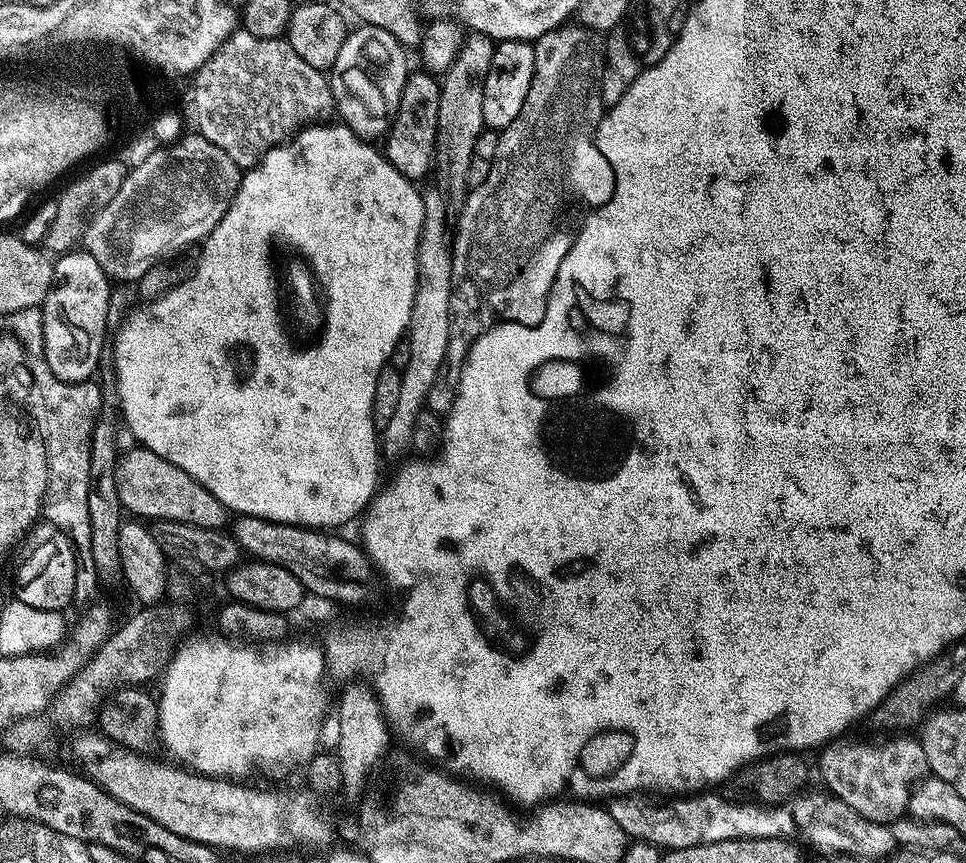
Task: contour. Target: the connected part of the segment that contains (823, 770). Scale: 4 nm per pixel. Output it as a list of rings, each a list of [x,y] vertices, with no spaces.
[[[892,734],[889,740],[833,739],[818,752],[821,785],[850,810],[858,810],[862,818],[885,825],[899,820],[908,811],[908,795],[914,785],[928,772],[919,739],[908,735],[912,734]]]

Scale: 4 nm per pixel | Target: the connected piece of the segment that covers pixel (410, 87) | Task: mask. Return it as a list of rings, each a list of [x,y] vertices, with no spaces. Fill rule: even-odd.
[[[427,70],[413,71],[404,83],[400,105],[392,119],[382,151],[390,163],[408,180],[420,182],[433,171],[436,163],[436,135],[438,134],[438,104],[441,81]]]

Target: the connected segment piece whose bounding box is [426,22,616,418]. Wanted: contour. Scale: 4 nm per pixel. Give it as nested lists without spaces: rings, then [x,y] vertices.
[[[568,22],[561,27],[550,30],[546,34],[542,34],[539,40],[535,41],[534,47],[536,53],[534,54],[534,74],[530,82],[530,94],[526,94],[526,102],[522,102],[522,111],[519,112],[518,118],[514,118],[514,122],[510,122],[510,126],[506,126],[500,132],[498,150],[492,159],[490,174],[486,174],[486,182],[482,182],[482,186],[471,189],[467,193],[462,207],[459,209],[461,212],[460,221],[456,224],[456,240],[454,236],[450,244],[452,255],[450,342],[446,346],[444,368],[440,371],[438,382],[434,382],[434,386],[430,390],[426,405],[427,411],[434,413],[438,417],[447,417],[448,412],[451,411],[460,386],[460,371],[464,369],[464,362],[468,359],[468,352],[471,351],[472,344],[484,332],[490,331],[495,324],[501,322],[506,324],[525,324],[532,328],[535,324],[544,320],[548,297],[552,295],[552,284],[556,281],[556,275],[558,274],[558,266],[562,266],[562,258],[566,258],[566,254],[574,242],[582,217],[589,210],[603,206],[612,197],[612,191],[616,189],[616,169],[602,154],[602,150],[598,150],[595,137],[600,125],[600,119],[604,117],[606,111],[606,105],[602,98],[606,40],[601,33],[596,32],[593,28],[587,27],[580,22],[575,22],[576,24],[572,23]]]

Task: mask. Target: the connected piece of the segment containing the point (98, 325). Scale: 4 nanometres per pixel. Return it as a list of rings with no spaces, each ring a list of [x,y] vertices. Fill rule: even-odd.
[[[73,250],[63,253],[55,261],[52,289],[48,291],[48,297],[45,298],[42,305],[44,318],[42,360],[48,363],[45,364],[47,371],[52,372],[57,379],[68,384],[80,384],[84,381],[91,381],[97,375],[99,355],[103,342],[109,335],[108,331],[110,331],[108,304],[112,301],[113,289],[108,288],[108,284],[110,285],[110,278],[87,250]]]

